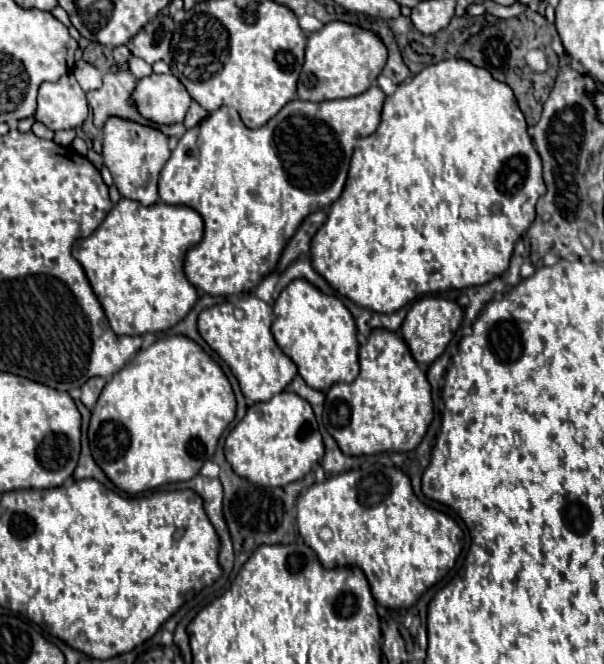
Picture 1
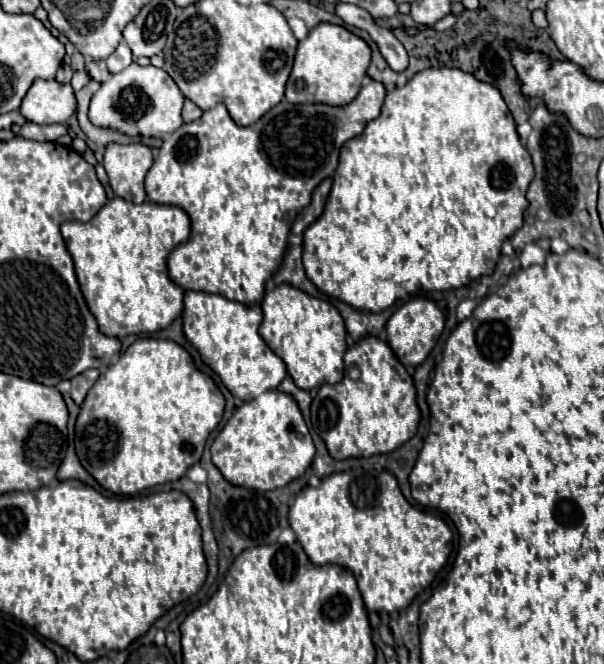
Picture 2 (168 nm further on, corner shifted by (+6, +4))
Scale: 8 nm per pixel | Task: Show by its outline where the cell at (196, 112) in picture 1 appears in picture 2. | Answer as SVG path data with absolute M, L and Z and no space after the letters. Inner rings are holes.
M185 100L185 106L183 106L183 122L193 122L197 118L201 118L203 110L199 106L195 106L191 100Z

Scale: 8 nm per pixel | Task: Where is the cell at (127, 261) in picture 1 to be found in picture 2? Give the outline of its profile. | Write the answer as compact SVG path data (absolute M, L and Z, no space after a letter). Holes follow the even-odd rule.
M123 198L109 200L89 222L65 222L61 234L65 238L67 250L75 262L75 274L85 296L91 314L97 320L101 334L125 338L129 334L145 334L167 328L183 312L183 288L171 282L167 274L167 256L171 250L185 242L191 232L189 216L177 206L165 204L133 204Z

